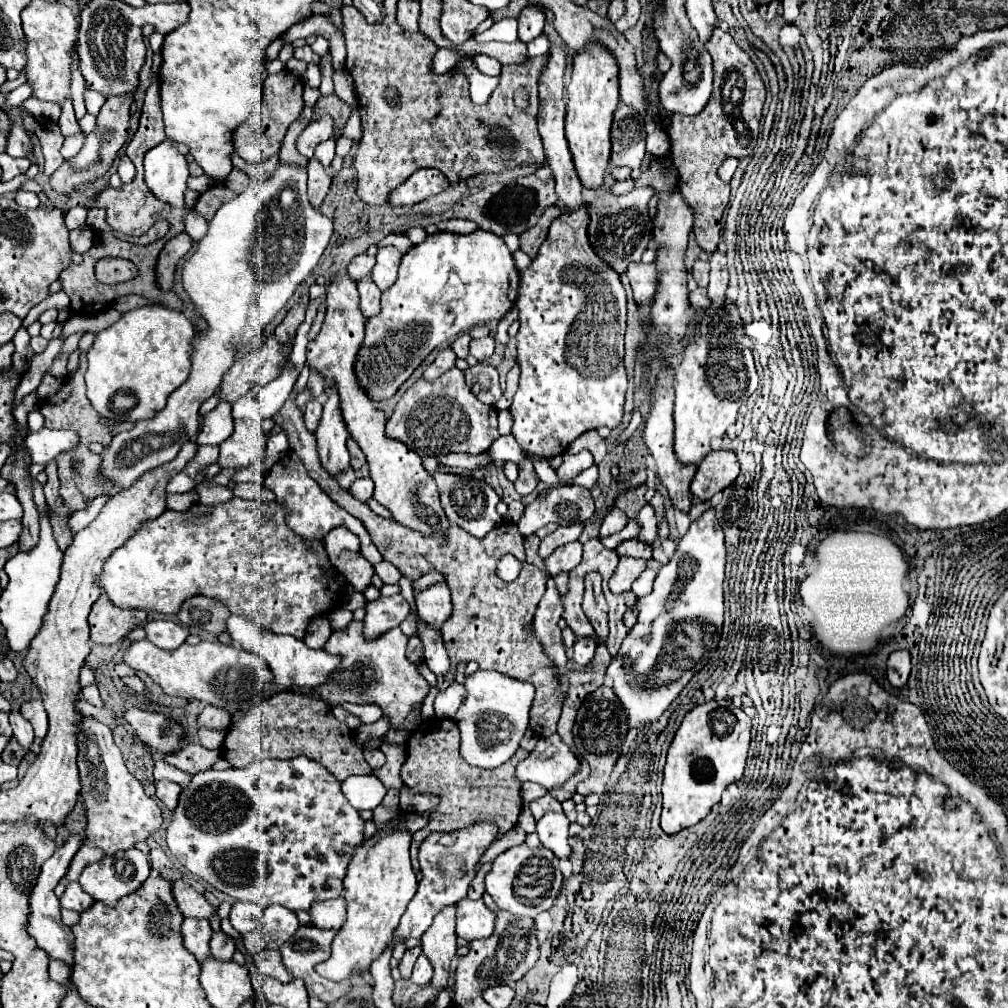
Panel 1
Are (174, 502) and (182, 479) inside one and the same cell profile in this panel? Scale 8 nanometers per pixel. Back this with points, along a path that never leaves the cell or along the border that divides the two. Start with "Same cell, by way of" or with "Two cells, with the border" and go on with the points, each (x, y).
Two cells, with the border (166, 493), (182, 494), (190, 492), (191, 490), (195, 489)

